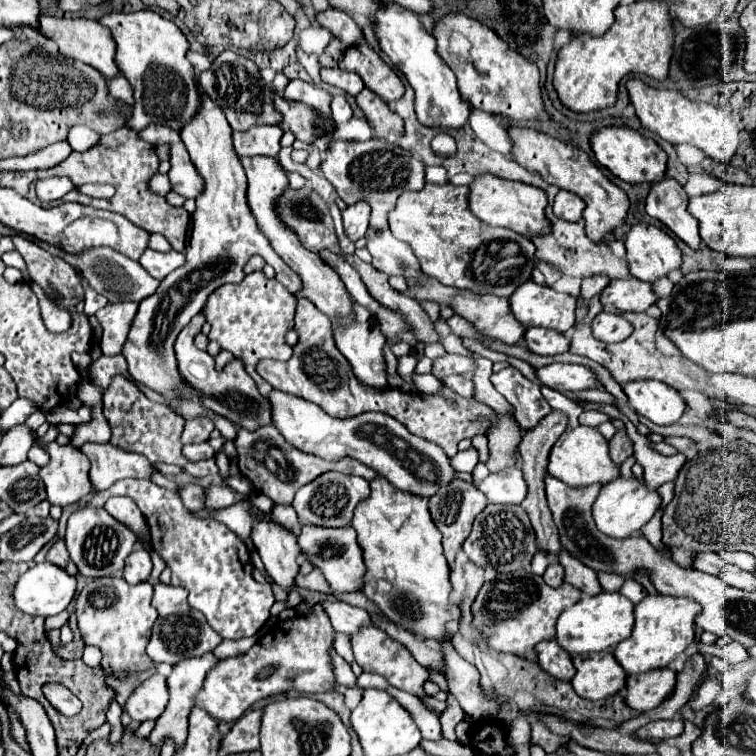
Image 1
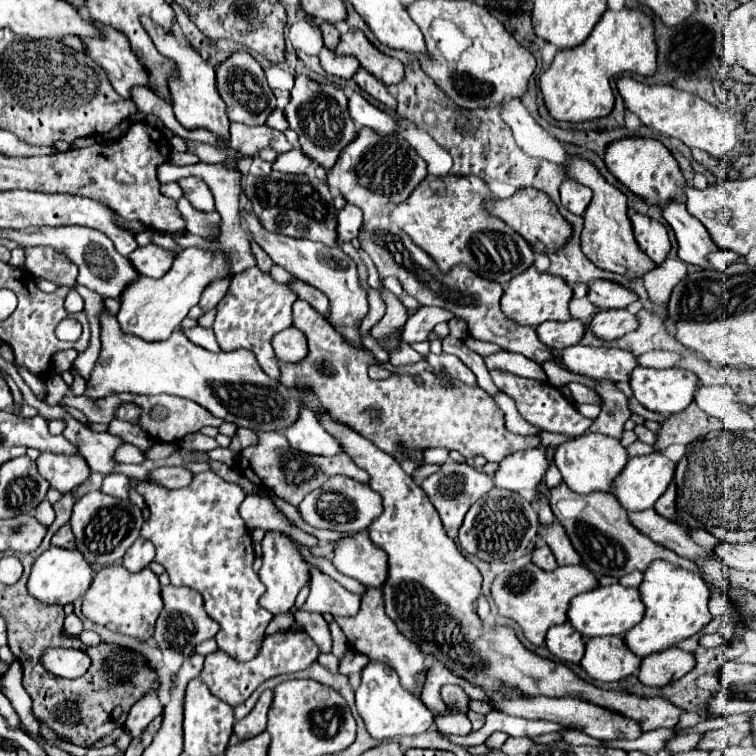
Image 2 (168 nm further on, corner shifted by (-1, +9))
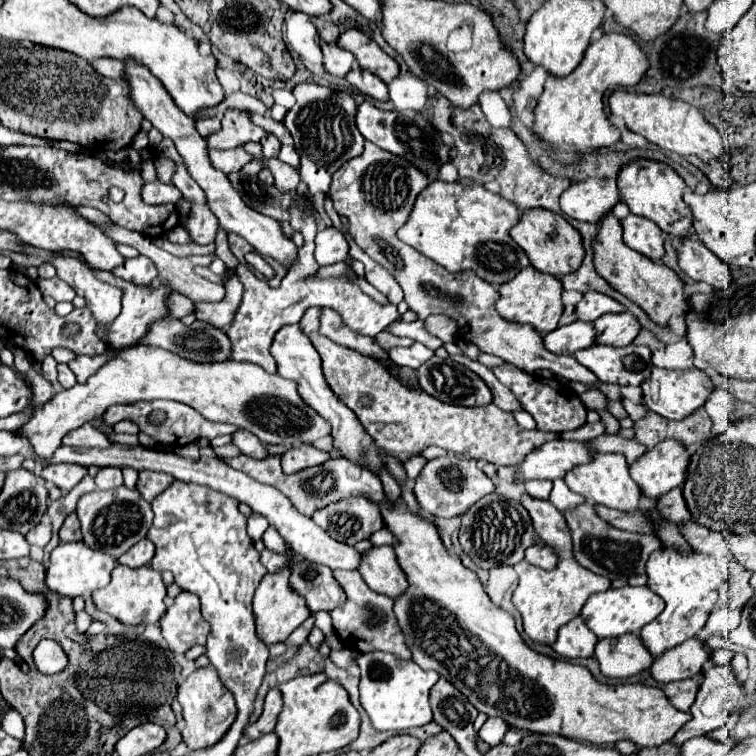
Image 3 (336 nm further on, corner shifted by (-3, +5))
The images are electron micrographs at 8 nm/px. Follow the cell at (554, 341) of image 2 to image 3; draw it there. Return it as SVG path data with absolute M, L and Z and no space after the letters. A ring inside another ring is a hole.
M571 322L549 332L545 338L545 346L553 350L553 354L569 354L595 344L595 328L591 322ZM563 348L577 348L577 350L563 350Z

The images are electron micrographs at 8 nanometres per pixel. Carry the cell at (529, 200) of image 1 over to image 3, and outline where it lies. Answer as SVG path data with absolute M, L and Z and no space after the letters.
M543 208L523 212L519 224L511 230L511 238L525 250L525 254L535 270L557 276L557 278L575 272L585 258L581 234L563 216L543 210Z

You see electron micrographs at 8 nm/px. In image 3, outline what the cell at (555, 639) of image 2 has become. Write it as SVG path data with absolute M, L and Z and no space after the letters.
M577 616L561 628L553 650L563 658L589 658L595 652L597 640L599 638L587 628L585 620Z

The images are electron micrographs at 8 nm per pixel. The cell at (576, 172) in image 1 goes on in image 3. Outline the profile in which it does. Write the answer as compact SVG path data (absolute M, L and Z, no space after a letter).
M609 214L599 224L599 236L593 242L597 272L623 296L635 302L657 326L669 326L671 316L685 316L689 312L689 296L683 290L683 280L665 264L655 264L647 256L633 252L621 238L621 222Z

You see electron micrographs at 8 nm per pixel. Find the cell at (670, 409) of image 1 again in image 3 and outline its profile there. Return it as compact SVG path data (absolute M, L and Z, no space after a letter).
M653 368L651 378L645 380L643 388L643 398L645 398L645 406L657 414L661 414L663 418L669 420L683 420L685 416L689 416L691 412L695 412L697 408L701 408L705 404L705 400L709 398L709 394L713 392L713 382L711 378L693 368L693 370L663 370L663 368Z

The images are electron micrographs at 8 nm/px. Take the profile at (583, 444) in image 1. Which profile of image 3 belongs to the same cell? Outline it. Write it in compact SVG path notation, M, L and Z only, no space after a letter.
M597 454L591 464L577 466L571 472L567 472L565 482L573 492L585 496L587 502L603 504L607 508L615 508L621 512L639 512L641 488L629 476L629 466L623 454Z

